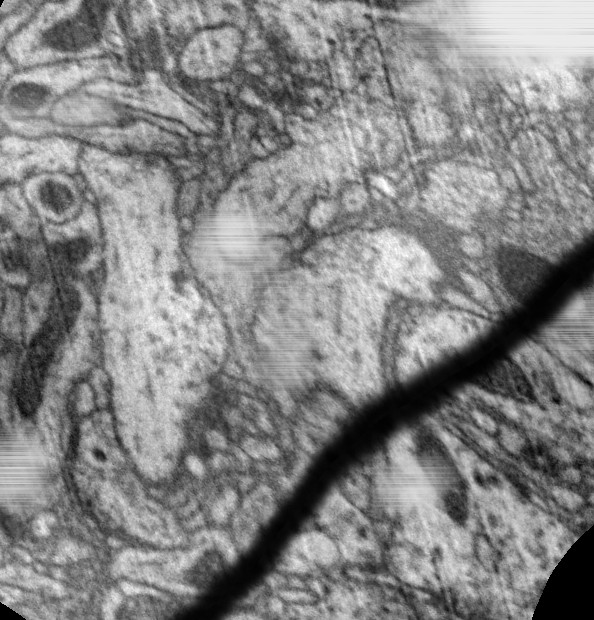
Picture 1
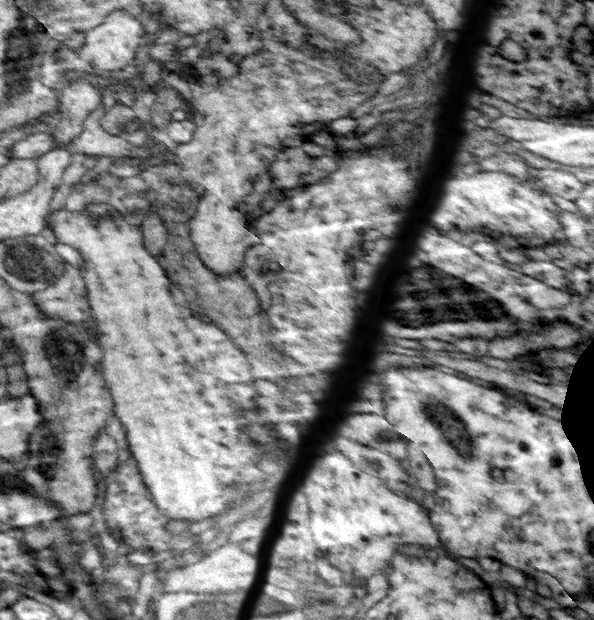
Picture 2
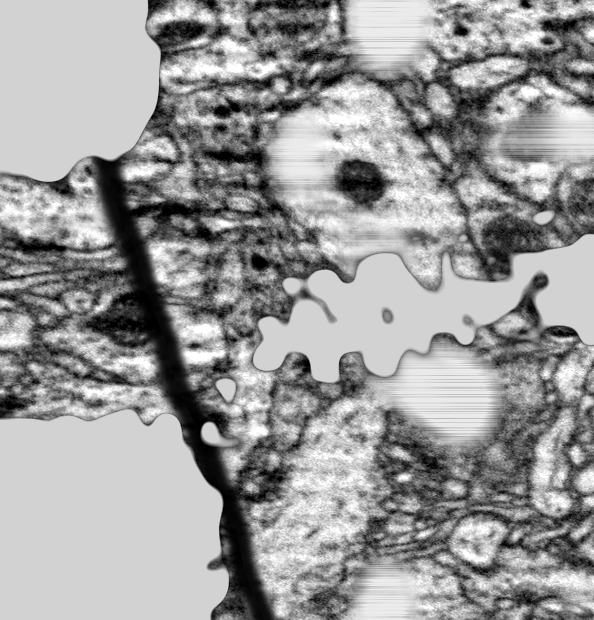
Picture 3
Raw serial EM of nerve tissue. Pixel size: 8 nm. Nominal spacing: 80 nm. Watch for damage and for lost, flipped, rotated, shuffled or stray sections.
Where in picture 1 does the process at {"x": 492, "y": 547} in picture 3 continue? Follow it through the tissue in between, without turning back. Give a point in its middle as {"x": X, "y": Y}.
{"x": 212, "y": 53}

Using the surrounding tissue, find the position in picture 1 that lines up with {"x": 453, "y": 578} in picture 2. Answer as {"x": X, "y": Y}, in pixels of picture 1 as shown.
{"x": 394, "y": 604}

